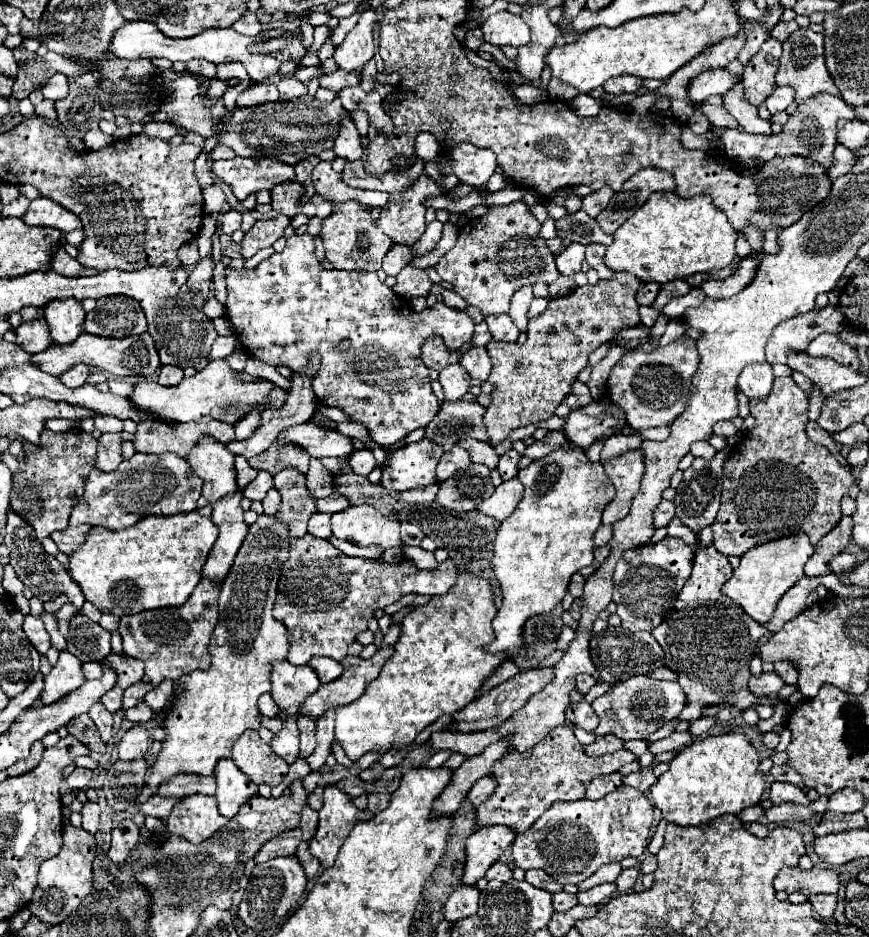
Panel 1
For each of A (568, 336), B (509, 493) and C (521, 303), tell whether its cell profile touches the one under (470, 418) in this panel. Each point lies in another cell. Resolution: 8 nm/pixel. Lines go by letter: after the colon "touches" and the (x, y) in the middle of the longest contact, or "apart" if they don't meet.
A: touches (486, 432)
B: apart
C: apart

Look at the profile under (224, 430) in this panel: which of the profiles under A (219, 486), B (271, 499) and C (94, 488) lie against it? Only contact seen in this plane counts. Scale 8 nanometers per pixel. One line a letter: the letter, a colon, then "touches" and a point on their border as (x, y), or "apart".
A: touches (202, 436)
B: apart
C: touches (161, 453)

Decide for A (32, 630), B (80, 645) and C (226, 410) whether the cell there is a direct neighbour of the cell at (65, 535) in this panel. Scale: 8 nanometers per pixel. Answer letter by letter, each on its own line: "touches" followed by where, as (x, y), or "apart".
A: apart
B: apart
C: apart

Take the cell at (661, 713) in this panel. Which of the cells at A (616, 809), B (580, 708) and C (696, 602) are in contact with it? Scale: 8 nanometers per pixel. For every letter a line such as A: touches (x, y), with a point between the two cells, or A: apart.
A: apart
B: touches (597, 716)
C: touches (679, 713)

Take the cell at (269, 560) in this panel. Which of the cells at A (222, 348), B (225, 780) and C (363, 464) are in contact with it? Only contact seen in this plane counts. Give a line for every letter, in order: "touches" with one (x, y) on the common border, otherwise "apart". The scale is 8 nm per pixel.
A: apart
B: touches (218, 763)
C: apart

